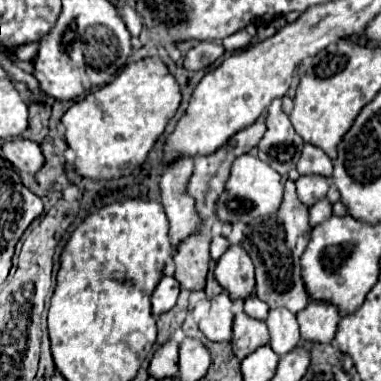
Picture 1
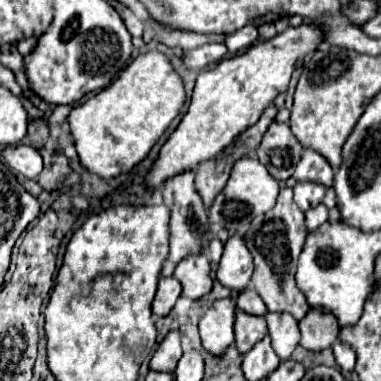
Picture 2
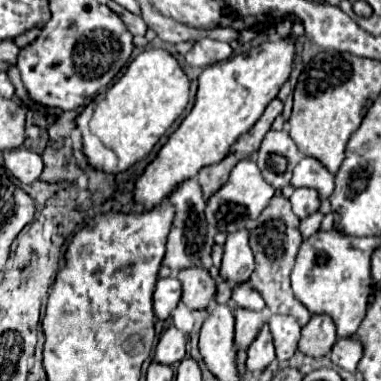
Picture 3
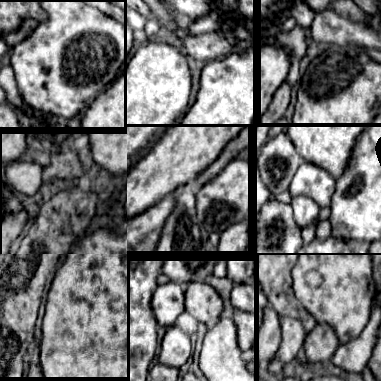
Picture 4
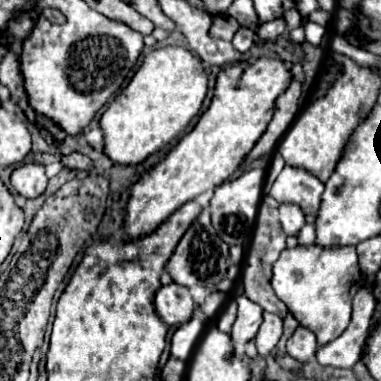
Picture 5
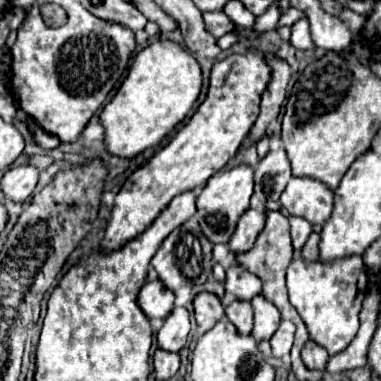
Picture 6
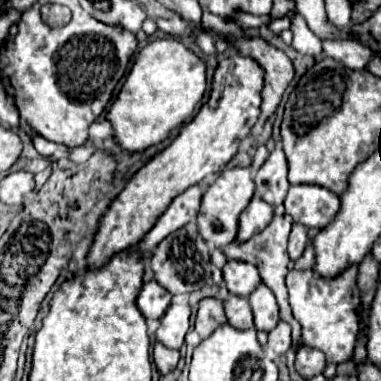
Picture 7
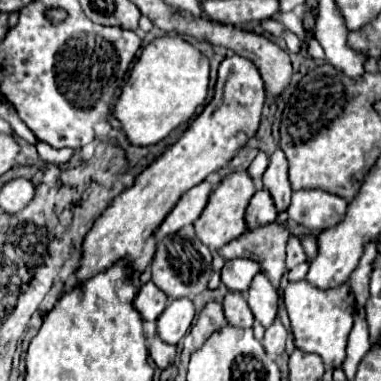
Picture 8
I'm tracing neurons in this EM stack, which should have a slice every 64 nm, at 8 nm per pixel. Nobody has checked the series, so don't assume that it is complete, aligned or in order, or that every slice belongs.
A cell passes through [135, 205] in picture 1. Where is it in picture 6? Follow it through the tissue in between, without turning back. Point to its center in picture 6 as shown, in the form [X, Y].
[93, 358]

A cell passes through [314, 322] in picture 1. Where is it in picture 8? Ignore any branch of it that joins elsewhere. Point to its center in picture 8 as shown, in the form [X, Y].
[305, 370]

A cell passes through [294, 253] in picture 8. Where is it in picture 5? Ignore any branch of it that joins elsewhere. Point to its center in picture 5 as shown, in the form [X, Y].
[292, 220]

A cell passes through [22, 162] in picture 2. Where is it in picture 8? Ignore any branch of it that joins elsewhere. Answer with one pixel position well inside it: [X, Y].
[17, 194]

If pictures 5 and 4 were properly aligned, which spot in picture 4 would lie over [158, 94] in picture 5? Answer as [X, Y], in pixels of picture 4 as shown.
[149, 87]

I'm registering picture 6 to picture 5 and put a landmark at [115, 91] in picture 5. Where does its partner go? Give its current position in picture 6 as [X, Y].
[108, 88]

